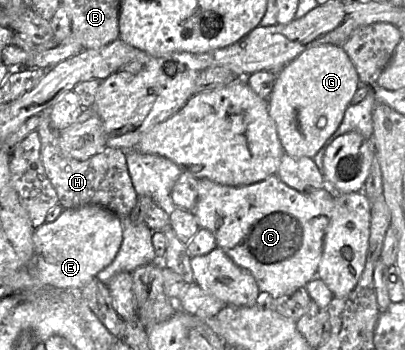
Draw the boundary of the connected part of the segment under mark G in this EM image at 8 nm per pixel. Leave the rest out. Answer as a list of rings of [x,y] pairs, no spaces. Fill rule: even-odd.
[[[323,44],[308,48],[285,65],[268,98],[268,112],[285,153],[314,158],[341,124],[359,86],[356,70],[340,46]]]

